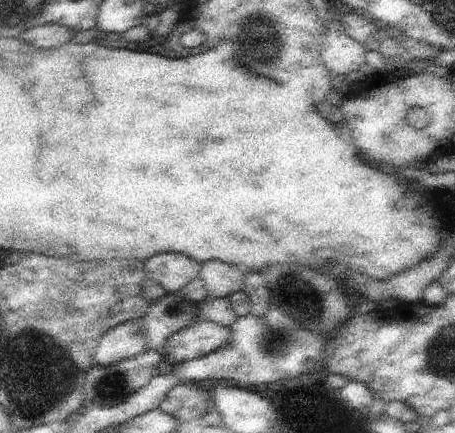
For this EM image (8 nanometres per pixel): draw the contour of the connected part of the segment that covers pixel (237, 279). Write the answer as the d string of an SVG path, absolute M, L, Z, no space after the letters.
M209 260L202 263L199 277L204 281L209 297L228 298L233 292L241 290L246 278L246 269L221 260Z

